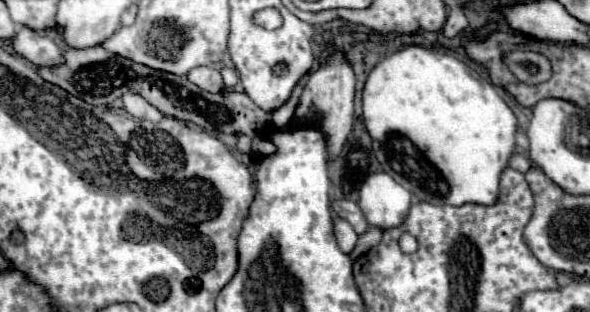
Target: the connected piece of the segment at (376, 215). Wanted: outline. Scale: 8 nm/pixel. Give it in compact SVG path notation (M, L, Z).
M386 173L370 175L360 189L360 209L380 229L400 227L410 209L410 193Z

